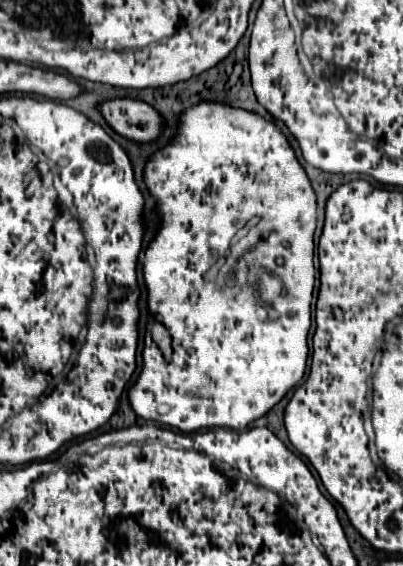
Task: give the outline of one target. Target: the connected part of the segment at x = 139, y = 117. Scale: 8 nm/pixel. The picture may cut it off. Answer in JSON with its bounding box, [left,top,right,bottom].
[97,98,163,142]

